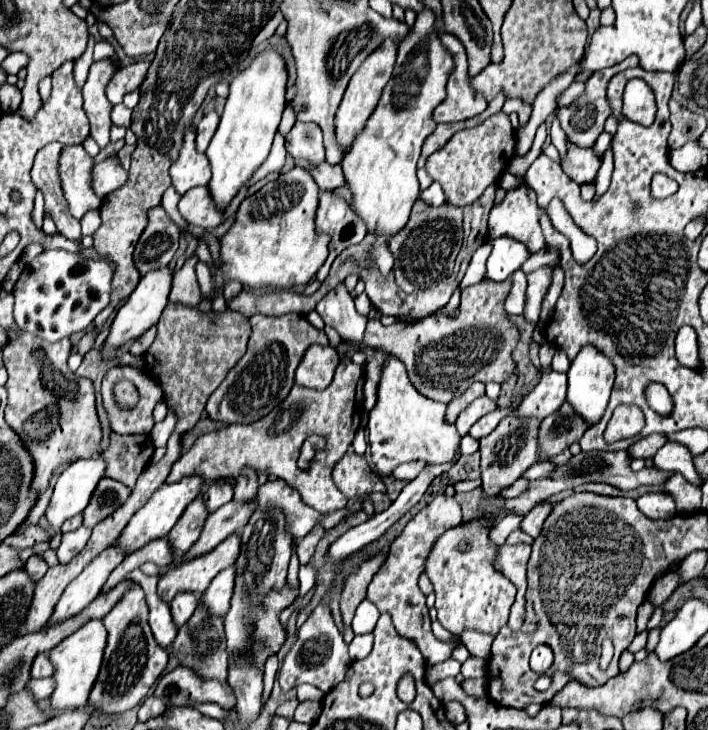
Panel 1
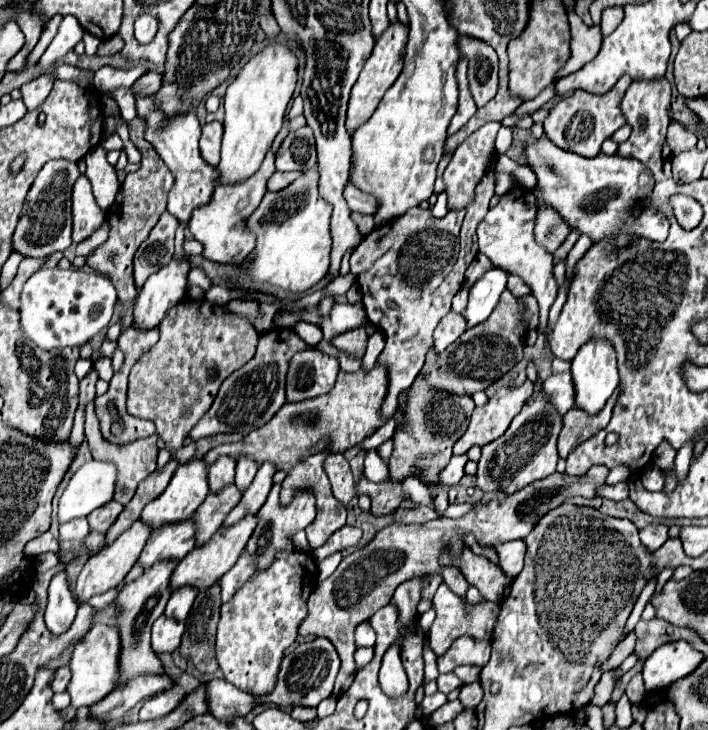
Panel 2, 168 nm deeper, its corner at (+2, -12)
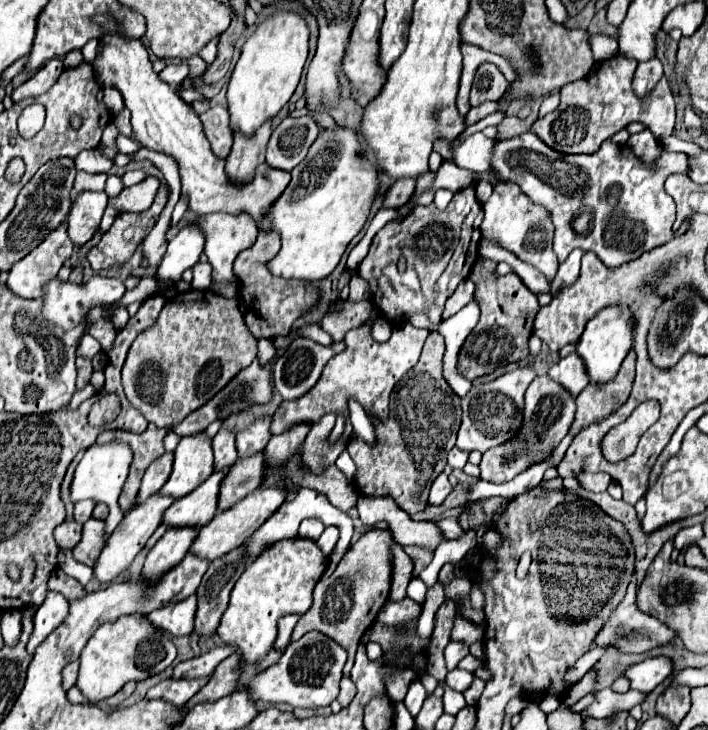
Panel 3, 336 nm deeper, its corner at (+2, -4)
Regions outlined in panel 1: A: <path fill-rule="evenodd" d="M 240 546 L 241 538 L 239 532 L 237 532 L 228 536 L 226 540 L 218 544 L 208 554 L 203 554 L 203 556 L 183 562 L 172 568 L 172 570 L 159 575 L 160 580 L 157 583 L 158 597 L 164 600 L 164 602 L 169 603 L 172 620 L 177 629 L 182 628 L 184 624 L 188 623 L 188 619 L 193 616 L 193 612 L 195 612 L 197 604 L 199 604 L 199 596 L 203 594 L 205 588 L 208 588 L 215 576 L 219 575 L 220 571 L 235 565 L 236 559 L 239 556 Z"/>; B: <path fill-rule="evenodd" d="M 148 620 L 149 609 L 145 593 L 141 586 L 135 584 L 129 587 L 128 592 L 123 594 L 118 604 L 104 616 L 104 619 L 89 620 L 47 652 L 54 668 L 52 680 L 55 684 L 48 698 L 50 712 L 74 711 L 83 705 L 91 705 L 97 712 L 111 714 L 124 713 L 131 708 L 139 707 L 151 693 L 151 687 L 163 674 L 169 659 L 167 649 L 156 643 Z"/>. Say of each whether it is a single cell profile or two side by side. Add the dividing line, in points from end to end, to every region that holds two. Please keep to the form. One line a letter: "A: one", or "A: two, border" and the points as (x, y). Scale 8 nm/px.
A: two, border (198, 596), (191, 591), (182, 591), (168, 602)
B: two, border (102, 619), (102, 625), (106, 630), (106, 643), (97, 676), (87, 697), (87, 704)

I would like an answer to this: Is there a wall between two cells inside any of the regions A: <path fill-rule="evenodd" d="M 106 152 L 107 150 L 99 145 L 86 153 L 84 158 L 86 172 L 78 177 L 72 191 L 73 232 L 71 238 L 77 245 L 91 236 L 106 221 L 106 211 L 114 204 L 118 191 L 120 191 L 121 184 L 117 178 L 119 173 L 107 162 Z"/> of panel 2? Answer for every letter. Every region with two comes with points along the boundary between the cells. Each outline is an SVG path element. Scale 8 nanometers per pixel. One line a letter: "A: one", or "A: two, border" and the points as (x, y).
A: two, border (83, 175), (90, 184), (95, 202), (105, 212)

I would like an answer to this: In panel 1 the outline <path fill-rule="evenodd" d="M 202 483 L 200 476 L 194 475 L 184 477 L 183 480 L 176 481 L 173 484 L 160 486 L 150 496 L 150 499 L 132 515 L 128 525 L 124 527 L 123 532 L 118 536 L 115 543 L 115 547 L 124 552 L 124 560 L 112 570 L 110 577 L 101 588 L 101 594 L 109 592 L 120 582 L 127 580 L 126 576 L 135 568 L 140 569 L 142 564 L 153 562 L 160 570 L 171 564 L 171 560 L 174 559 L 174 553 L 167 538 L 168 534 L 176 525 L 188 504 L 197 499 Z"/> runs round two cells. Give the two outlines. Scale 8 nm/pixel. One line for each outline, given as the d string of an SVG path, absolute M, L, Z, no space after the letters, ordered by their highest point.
M194 475L184 477L183 480L176 481L173 484L160 486L150 496L150 499L132 515L128 525L124 527L123 532L118 536L115 547L127 555L131 552L136 552L136 549L143 548L145 544L152 543L152 540L168 537L170 530L172 530L180 516L184 513L184 509L188 507L188 504L197 499L202 483L200 476Z
M167 537L152 540L152 543L145 544L143 548L136 549L136 552L125 555L124 560L110 573L110 577L108 577L108 580L106 580L101 588L101 594L109 592L120 582L127 580L126 576L135 568L140 569L142 564L153 562L161 570L168 567L172 559L174 559L174 553Z

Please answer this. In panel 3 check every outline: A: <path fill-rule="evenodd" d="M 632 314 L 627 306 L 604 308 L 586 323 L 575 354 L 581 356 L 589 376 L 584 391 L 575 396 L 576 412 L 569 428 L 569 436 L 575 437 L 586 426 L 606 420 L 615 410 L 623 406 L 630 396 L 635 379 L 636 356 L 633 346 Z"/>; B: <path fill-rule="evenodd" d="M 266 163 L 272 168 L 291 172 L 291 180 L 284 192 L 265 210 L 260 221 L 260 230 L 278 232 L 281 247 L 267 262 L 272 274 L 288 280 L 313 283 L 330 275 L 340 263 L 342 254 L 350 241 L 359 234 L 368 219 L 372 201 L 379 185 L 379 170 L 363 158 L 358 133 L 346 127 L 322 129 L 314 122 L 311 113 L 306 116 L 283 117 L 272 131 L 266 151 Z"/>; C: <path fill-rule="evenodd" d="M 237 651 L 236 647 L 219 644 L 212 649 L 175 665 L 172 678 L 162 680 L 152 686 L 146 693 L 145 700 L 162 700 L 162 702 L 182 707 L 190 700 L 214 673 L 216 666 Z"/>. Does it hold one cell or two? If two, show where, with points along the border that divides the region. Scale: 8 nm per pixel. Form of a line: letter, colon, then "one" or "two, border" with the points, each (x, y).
A: two, border (631, 348), (621, 362), (617, 374), (609, 382), (603, 384), (589, 383)
B: two, border (321, 128), (305, 156), (291, 171)
C: two, border (209, 676), (190, 678), (172, 678)

